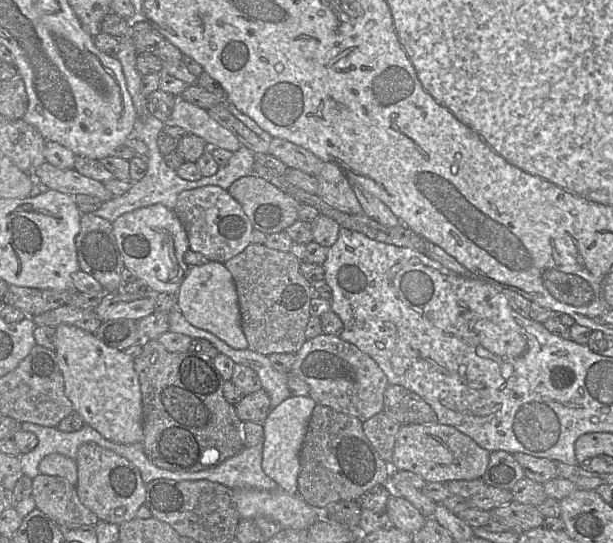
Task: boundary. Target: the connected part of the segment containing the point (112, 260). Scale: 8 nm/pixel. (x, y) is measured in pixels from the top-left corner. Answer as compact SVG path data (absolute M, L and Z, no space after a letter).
M94 213L81 215L80 232L76 237L76 249L80 269L94 277L108 292L122 288L121 273L125 268L113 234L112 223Z

